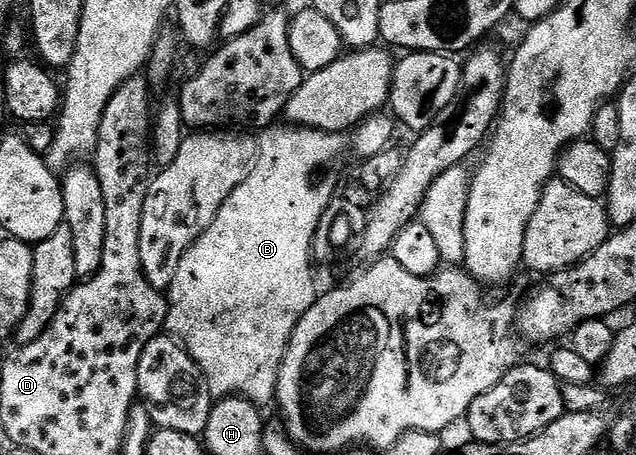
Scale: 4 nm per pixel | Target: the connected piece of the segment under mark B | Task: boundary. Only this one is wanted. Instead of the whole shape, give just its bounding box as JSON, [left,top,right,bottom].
[166,125,348,405]

